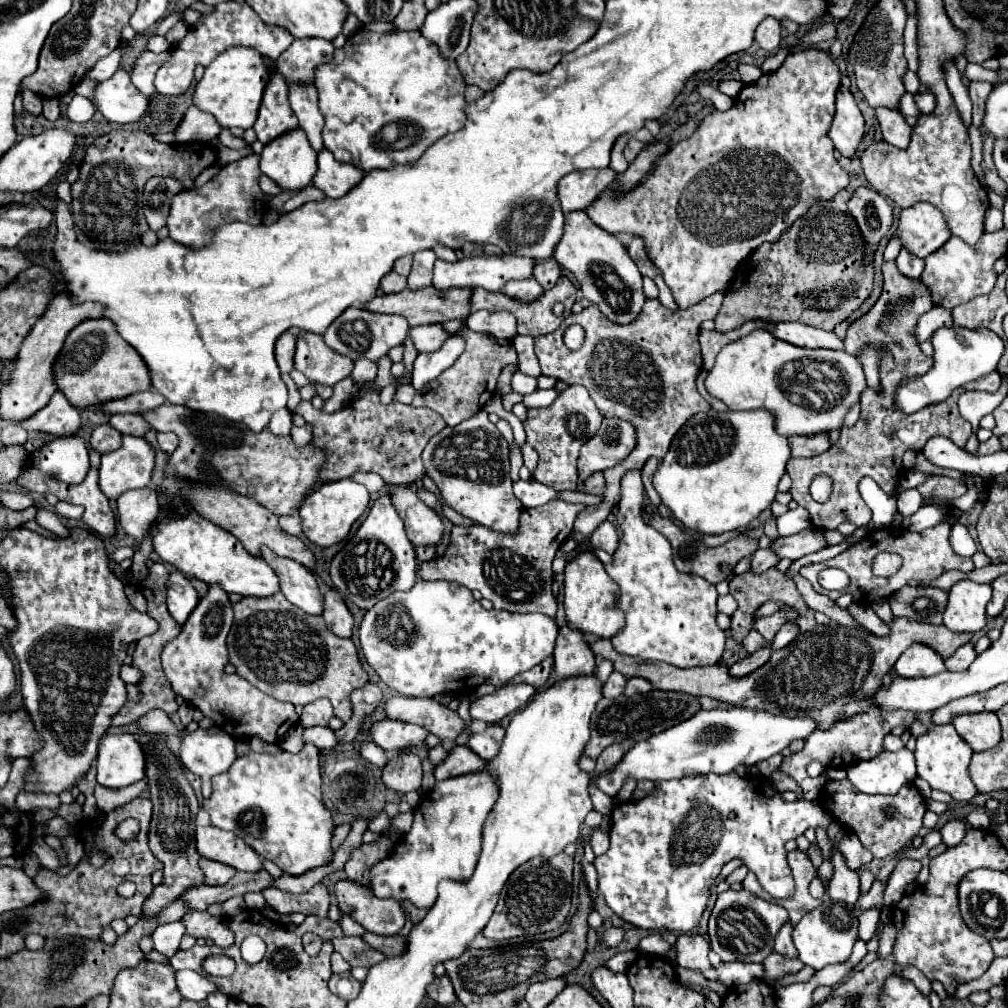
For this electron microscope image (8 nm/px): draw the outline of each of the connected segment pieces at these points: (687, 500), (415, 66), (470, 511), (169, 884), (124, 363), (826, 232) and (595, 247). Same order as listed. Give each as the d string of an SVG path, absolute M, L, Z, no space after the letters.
M700 412L674 436L666 458L654 474L654 488L686 528L702 534L724 534L750 524L770 508L788 460L788 438L774 430L772 412Z
M360 30L348 38L346 46L334 52L330 64L316 70L316 88L320 98L320 110L326 118L324 146L334 154L338 162L354 164L364 172L374 168L394 168L418 160L428 146L442 136L460 130L466 124L464 114L464 78L454 60L444 60L430 40L420 32L396 32L376 34Z
M480 410L474 418L458 424L458 428L446 426L442 432L438 432L426 444L422 452L422 462L426 466L426 474L440 488L444 502L452 506L458 514L500 534L518 532L524 506L512 494L508 442L488 420L486 410Z
M134 734L140 742L144 756L146 756L146 780L150 786L150 800L154 804L154 814L150 822L150 848L154 856L164 864L164 884L156 886L152 896L144 904L144 916L154 916L164 906L168 906L174 898L186 892L190 886L202 884L202 870L198 868L200 854L196 852L194 832L196 832L196 814L198 814L198 800L194 790L178 762L178 756L168 748L166 736L160 734Z
M86 320L70 330L52 366L54 384L80 410L96 408L106 400L120 400L150 388L150 374L138 352L122 340L110 320Z
M840 190L832 200L814 204L802 218L798 218L790 230L776 244L762 244L750 258L740 266L736 278L726 290L724 304L716 316L716 330L730 332L750 320L772 322L802 322L808 326L834 330L836 324L848 320L848 316L860 308L860 304L872 292L874 270L862 266L864 238L858 232L854 218L848 212L850 192Z
M586 212L566 214L564 236L554 250L558 264L572 272L580 282L584 298L598 306L598 310L616 324L630 324L642 312L646 296L642 292L642 274L632 262L626 246L600 226L596 226Z

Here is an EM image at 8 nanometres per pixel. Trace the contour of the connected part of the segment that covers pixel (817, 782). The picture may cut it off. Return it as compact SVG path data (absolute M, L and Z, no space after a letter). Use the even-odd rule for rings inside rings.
M870 708L870 712L866 714L860 714L856 716L854 720L846 720L846 722L836 722L834 728L830 730L816 730L808 740L806 740L806 746L802 752L796 752L792 756L786 756L780 770L786 772L788 776L792 776L798 786L804 792L804 798L809 801L818 799L822 788L825 786L823 778L816 777L811 778L806 772L806 764L812 762L812 760L818 760L826 766L842 766L842 768L848 768L850 764L858 762L858 760L870 760L874 756L878 756L878 752L884 750L882 746L882 740L886 734L892 732L894 726L908 726L914 722L914 714L912 712L906 712L906 710L896 710L896 712L882 712L880 708Z

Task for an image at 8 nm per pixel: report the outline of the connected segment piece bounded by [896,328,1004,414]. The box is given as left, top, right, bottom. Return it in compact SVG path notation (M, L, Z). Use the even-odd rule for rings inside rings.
M940 328L938 332L934 332L932 344L934 344L934 366L930 368L930 372L926 372L920 378L906 380L898 388L896 406L906 414L912 414L912 412L916 412L928 404L942 402L952 394L954 388L964 386L966 382L978 380L978 378L994 372L1002 352L1004 352L1002 340L986 328L980 328L980 330Z

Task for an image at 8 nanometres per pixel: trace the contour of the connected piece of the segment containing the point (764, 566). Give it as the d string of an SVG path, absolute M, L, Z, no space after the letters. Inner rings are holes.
M758 548L752 556L752 572L766 572L768 568L774 568L778 564L778 556L772 548Z

